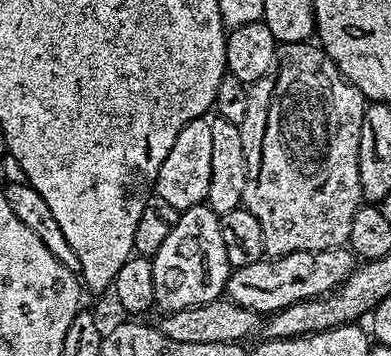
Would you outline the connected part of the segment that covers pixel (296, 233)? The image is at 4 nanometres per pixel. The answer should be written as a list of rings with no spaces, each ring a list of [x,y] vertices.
[[[312,41],[280,43],[277,55],[271,68],[258,82],[252,83],[247,100],[247,116],[241,121],[243,136],[243,156],[247,156],[247,184],[243,187],[244,209],[259,220],[259,228],[263,228],[263,248],[270,259],[282,258],[291,252],[307,252],[308,250],[336,250],[344,247],[351,236],[351,220],[355,220],[355,212],[362,205],[361,185],[359,184],[359,136],[363,132],[363,116],[367,100],[339,72],[339,68],[322,50],[320,45]]]

